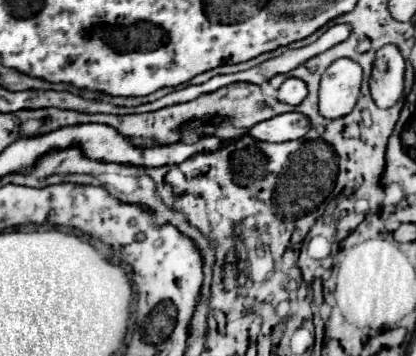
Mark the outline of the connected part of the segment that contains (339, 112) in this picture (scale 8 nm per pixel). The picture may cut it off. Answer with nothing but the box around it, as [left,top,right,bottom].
[319,59,361,119]

